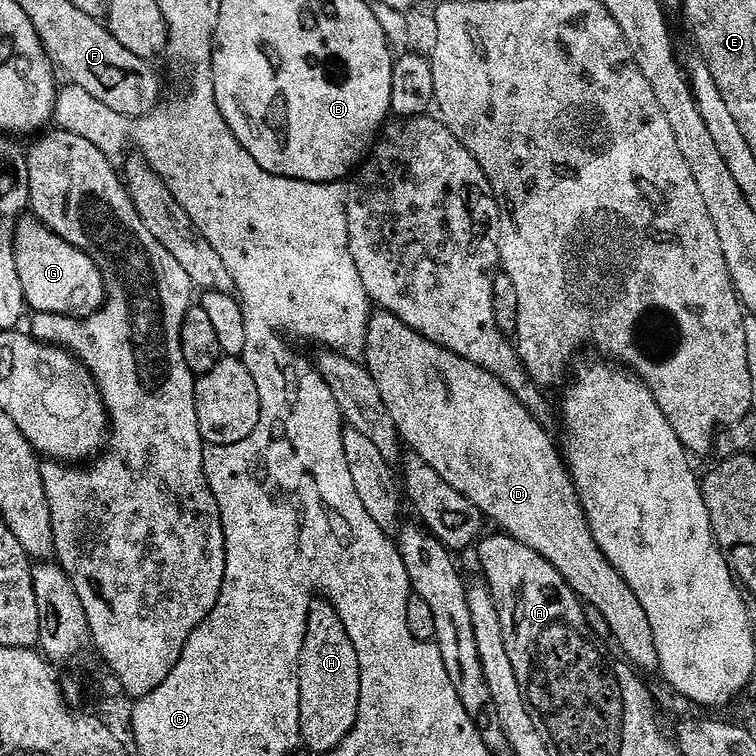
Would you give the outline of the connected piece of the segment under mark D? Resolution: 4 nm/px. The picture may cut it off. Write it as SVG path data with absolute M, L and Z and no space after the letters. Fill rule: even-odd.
M380 310L375 314L377 316L373 315L366 324L368 333L364 336L363 359L369 375L378 386L378 394L382 396L390 418L400 431L401 441L409 444L412 447L409 449L425 460L458 494L465 496L481 516L491 523L493 520L501 533L522 542L522 546L530 546L530 550L554 566L554 570L558 570L558 574L576 591L581 601L589 609L596 608L597 614L608 623L617 646L624 651L623 659L633 669L641 673L655 673L660 663L646 612L621 579L620 572L610 566L594 542L592 532L588 529L588 520L584 517L584 508L576 497L572 476L568 473L557 441L555 444L548 437L549 429L539 424L520 405L516 396L489 372L422 338L389 312Z

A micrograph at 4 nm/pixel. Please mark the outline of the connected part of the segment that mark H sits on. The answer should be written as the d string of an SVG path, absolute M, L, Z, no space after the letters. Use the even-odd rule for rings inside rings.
M332 606L324 607L326 608L316 608L313 612L311 609L307 613L304 637L299 644L298 663L294 669L294 679L300 687L299 739L304 739L305 746L312 752L330 754L348 737L356 721L360 697L360 667L358 654L355 653L339 613Z

